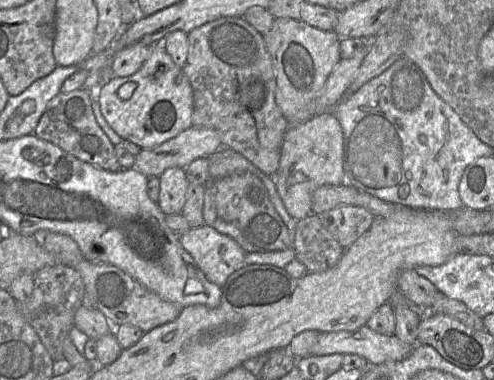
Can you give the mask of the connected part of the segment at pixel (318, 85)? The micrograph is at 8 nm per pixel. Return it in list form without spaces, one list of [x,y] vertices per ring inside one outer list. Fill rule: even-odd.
[[[275,18],[271,28],[263,33],[263,38],[276,75],[275,101],[289,123],[316,96],[341,61],[341,38],[334,31],[321,30],[292,18]]]

